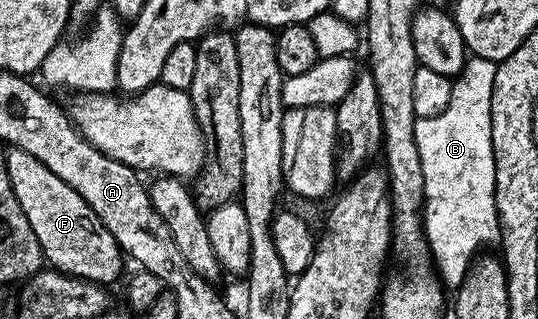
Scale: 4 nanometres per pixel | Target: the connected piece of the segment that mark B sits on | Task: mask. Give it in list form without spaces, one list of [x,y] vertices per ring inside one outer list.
[[[464,72],[451,83],[449,108],[441,116],[415,119],[415,139],[425,176],[423,193],[423,235],[427,237],[429,253],[442,281],[457,288],[471,269],[473,259],[482,246],[495,246],[499,241],[499,221],[495,207],[495,161],[493,160],[493,132],[491,131],[491,101],[494,73]]]

